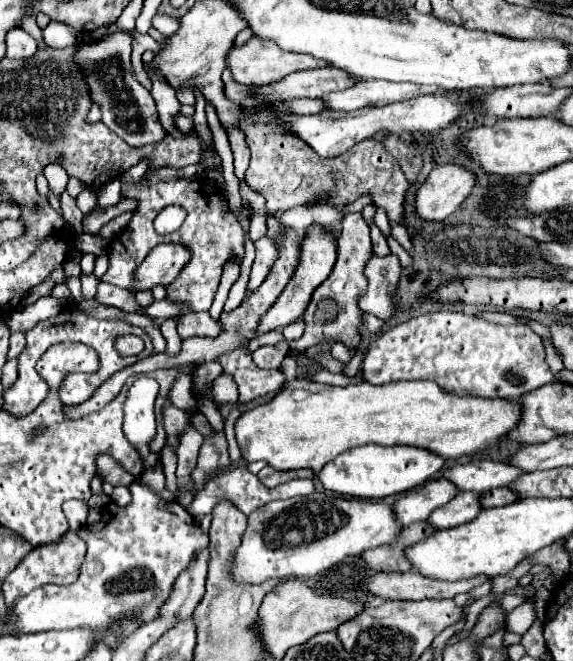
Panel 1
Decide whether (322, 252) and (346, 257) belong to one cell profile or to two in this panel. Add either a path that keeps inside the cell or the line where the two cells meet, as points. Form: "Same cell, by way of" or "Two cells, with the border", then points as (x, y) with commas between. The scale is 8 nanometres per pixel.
Two cells, with the border (302, 319), (314, 291), (333, 271), (333, 266), (335, 266), (337, 259), (336, 237)

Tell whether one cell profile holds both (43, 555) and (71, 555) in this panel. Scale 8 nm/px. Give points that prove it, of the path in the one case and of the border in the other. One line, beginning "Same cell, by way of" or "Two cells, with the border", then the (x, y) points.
Same cell, by way of (65, 567)

